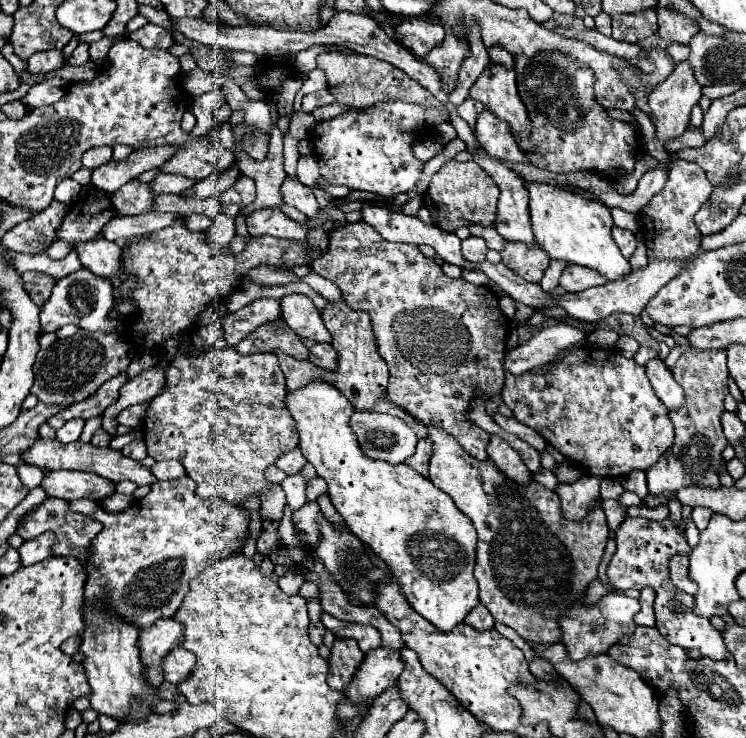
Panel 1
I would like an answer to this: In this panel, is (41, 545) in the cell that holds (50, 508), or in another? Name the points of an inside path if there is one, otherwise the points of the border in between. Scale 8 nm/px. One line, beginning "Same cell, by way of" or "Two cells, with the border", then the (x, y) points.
Two cells, with the border (25, 541), (33, 540), (36, 536), (47, 531), (55, 532), (57, 544), (54, 544), (53, 555)

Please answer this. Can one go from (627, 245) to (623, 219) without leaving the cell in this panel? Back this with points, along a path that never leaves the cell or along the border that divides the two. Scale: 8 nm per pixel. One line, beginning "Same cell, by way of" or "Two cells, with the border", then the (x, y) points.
Two cells, with the border (615, 225), (626, 230), (630, 230), (630, 232), (633, 232), (637, 236)

